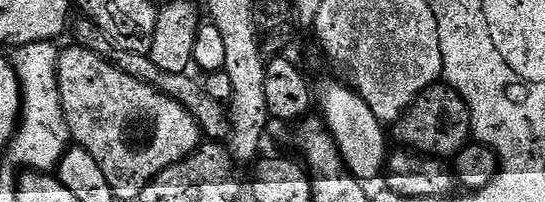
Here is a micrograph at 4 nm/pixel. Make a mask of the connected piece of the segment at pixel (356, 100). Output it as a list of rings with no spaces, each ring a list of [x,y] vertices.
[[[329,83],[319,91],[319,107],[321,103],[322,111],[320,114],[323,116],[325,126],[333,134],[346,169],[356,179],[370,181],[369,179],[375,178],[376,175],[378,178],[384,172],[387,162],[387,150],[385,151],[387,131],[379,121],[379,117],[371,113],[367,101],[363,101],[363,97],[357,94],[352,86],[342,83]]]

